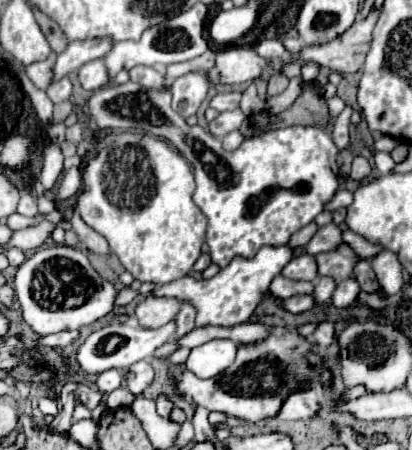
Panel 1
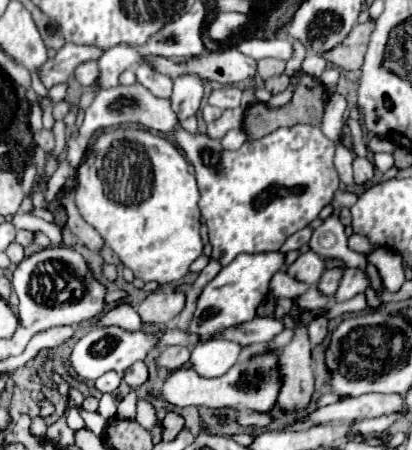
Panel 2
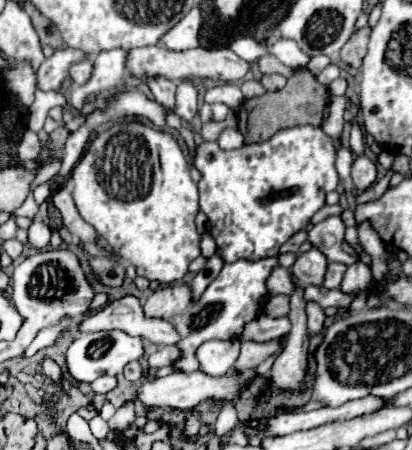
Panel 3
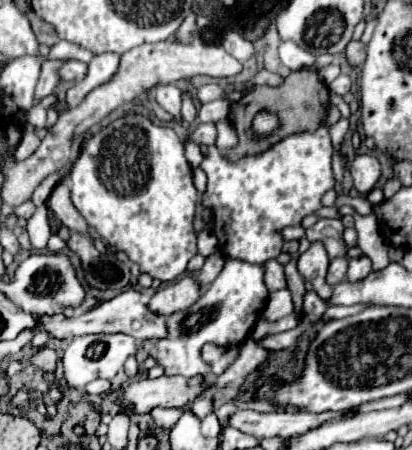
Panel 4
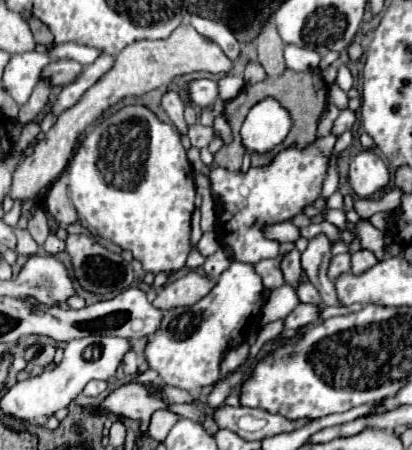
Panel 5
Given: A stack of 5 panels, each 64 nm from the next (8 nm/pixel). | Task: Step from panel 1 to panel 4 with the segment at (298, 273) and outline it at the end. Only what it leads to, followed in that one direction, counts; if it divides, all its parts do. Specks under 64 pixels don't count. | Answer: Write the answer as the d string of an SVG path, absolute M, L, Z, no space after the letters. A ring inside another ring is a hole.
M312 242L310 248L298 256L298 272L308 280L322 300L332 296L332 286L326 282L326 270L330 264L330 256L322 242Z

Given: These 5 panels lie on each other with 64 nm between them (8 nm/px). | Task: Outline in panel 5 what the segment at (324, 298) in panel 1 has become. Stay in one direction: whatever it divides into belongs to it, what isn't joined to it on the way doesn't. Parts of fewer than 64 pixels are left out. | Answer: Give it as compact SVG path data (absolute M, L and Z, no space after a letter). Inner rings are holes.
M338 254L338 256L332 256L332 262L330 262L330 270L328 270L328 278L330 280L336 280L336 276L340 272L350 272L350 254Z

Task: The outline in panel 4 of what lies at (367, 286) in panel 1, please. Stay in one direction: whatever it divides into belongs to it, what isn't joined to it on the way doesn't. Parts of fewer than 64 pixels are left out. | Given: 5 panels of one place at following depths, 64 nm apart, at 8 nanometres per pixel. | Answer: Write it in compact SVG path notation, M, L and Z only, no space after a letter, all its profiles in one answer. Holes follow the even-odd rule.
M322 218L312 228L306 230L306 238L310 242L320 240L326 246L330 258L334 258L334 256L344 256L344 252L346 252L346 244L342 240L342 232L344 232L344 226L342 226L340 220Z

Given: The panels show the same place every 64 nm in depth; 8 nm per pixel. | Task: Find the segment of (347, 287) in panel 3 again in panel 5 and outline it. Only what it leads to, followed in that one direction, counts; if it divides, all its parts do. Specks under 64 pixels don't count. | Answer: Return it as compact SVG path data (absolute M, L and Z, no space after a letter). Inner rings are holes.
M358 250L352 254L352 272L360 274L360 272L372 268L372 264L376 264L376 262L378 262L378 258L372 250Z

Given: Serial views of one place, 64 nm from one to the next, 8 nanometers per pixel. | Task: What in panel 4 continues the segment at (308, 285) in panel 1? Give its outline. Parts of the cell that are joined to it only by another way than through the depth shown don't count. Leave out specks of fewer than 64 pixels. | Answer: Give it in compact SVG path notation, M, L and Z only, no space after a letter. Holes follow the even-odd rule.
M268 260L264 262L264 284L270 292L286 288L284 280L284 266L278 260Z

